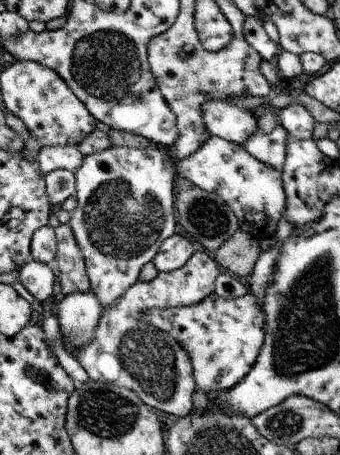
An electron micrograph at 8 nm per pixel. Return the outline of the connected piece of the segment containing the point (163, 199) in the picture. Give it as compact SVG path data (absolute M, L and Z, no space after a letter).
M150 144L144 149L132 149L129 147L114 147L110 146L106 151L100 151L100 153L92 153L92 155L84 156L82 165L76 171L73 171L75 175L75 193L78 201L78 207L70 214L69 224L72 231L75 234L76 243L79 243L80 251L83 251L83 258L86 260L87 274L91 280L91 290L96 297L100 300L100 305L103 309L106 307L112 307L116 303L120 303L120 298L126 293L128 289L132 287L138 281L140 277L140 269L154 259L154 255L159 253L160 247L167 241L171 235L174 235L174 231L179 229L174 225L174 165L170 163L170 157L166 153L162 153L160 149L154 149L154 145Z

